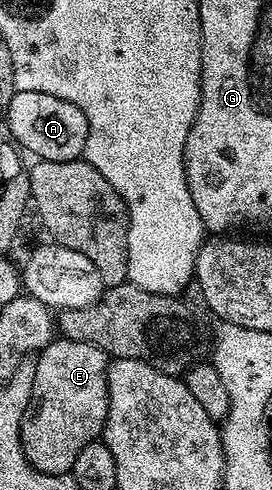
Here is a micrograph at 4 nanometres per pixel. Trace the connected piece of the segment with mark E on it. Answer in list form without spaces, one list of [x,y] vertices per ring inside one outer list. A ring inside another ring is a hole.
[[[58,336],[36,355],[36,380],[22,421],[22,451],[45,474],[70,474],[84,444],[103,437],[108,416],[106,370],[111,359],[100,348]]]

